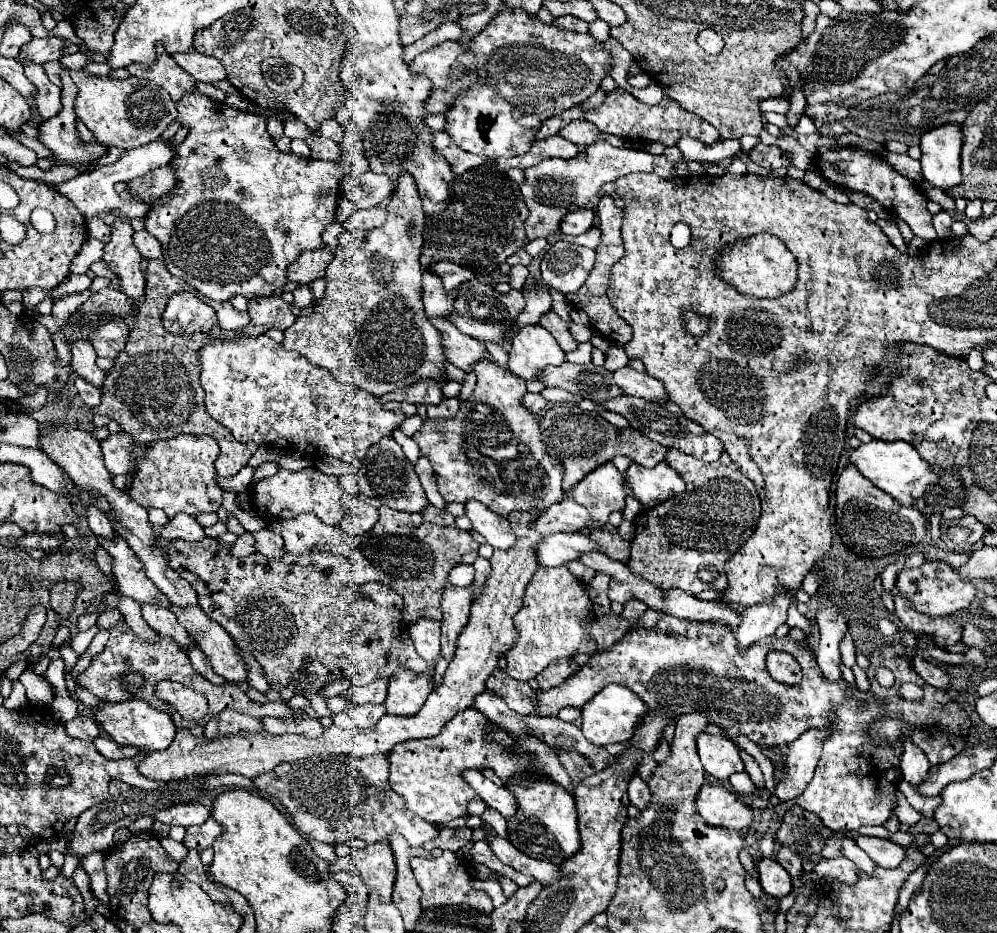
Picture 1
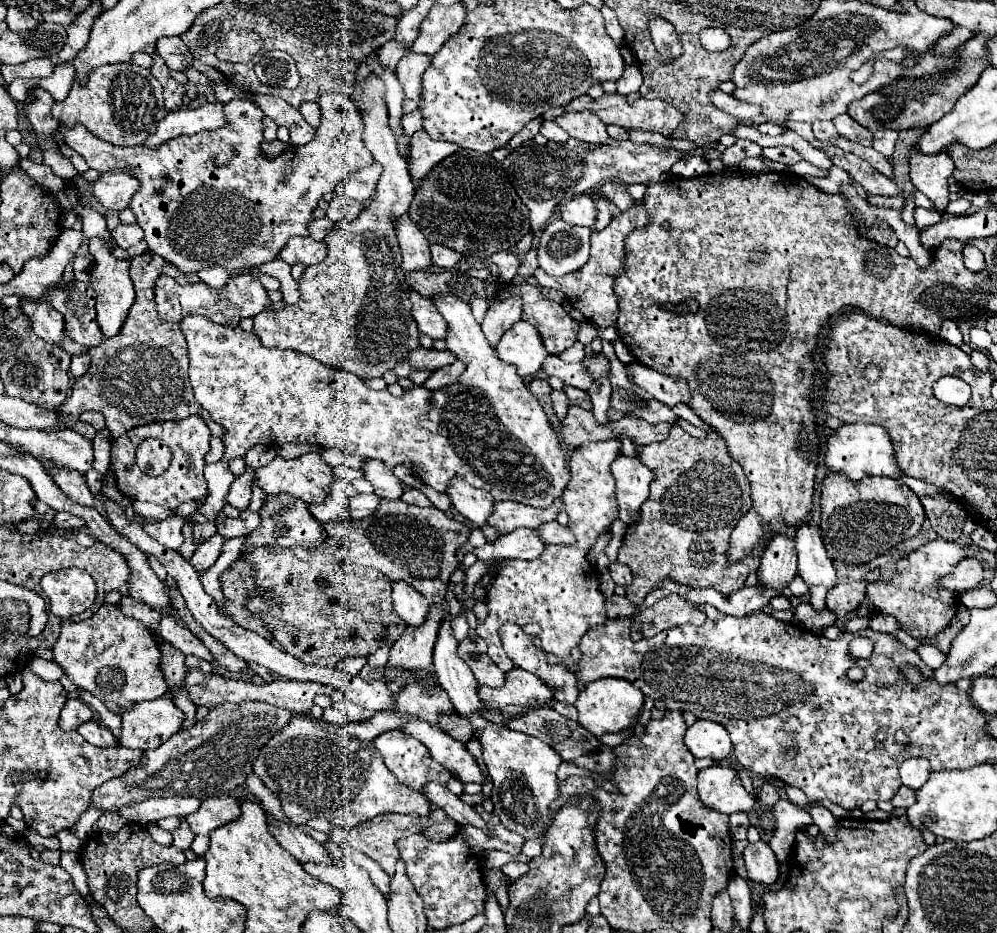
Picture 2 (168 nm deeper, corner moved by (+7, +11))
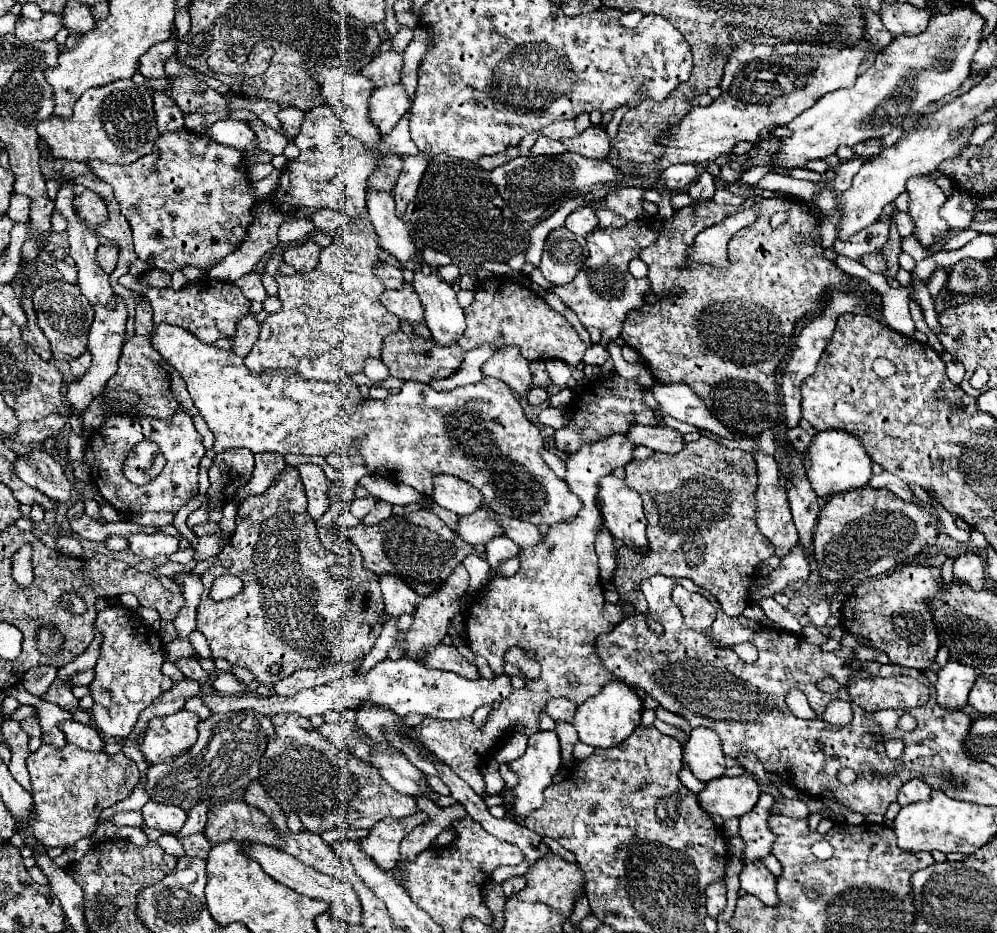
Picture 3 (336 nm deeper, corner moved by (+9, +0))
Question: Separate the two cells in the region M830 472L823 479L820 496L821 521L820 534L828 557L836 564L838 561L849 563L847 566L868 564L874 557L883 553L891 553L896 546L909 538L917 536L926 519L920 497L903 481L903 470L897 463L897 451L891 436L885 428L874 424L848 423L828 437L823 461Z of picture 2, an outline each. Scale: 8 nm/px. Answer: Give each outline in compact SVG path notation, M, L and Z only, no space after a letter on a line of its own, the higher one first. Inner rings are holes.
M848 423L828 437L823 461L830 472L844 473L852 481L860 481L865 477L886 477L900 480L903 475L901 466L897 463L897 451L891 436L885 428L874 424Z
M829 472L823 479L820 496L821 521L820 534L828 557L836 564L838 561L849 563L847 566L868 564L874 557L883 553L891 553L896 546L909 538L917 536L926 519L924 507L920 497L914 493L903 481L886 477L865 477L860 481L852 481L844 473Z

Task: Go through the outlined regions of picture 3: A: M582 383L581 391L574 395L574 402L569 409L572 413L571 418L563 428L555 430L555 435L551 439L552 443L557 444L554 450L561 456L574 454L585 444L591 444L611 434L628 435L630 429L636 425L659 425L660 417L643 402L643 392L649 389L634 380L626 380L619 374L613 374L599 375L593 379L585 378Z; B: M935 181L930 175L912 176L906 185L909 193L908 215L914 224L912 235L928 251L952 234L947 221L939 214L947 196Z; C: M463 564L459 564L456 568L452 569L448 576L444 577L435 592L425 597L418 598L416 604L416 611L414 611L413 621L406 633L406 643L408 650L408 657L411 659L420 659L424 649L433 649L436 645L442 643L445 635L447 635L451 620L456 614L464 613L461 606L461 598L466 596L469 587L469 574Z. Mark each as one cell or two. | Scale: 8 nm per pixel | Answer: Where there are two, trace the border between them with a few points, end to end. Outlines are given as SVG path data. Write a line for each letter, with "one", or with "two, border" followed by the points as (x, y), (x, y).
A: one
B: one
C: one

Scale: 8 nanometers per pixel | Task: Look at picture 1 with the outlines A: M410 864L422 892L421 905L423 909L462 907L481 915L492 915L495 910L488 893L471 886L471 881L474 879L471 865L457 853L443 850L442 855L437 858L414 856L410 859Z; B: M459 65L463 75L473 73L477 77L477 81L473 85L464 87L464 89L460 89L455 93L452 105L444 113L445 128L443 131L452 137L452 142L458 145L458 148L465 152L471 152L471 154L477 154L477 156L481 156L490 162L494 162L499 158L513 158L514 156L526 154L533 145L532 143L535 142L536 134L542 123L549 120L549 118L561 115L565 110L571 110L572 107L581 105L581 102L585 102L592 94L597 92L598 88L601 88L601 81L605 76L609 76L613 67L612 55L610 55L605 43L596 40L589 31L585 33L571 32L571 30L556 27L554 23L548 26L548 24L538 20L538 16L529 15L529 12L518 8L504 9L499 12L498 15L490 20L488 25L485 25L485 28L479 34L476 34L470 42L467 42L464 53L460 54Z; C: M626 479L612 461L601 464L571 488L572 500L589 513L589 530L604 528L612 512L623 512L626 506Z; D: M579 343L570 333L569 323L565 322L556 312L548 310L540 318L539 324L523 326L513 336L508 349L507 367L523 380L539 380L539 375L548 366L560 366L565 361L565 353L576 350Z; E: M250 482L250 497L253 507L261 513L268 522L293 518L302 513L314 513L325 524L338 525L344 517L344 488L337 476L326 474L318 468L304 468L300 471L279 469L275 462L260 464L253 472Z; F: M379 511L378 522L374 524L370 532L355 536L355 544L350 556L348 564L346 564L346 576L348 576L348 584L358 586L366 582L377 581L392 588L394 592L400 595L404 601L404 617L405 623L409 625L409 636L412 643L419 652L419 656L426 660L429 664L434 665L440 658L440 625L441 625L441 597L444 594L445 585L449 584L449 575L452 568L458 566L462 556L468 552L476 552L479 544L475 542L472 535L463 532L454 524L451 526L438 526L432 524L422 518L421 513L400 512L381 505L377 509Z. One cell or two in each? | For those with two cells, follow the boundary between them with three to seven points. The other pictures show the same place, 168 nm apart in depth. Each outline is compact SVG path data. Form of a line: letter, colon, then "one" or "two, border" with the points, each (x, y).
A: one
B: one
C: one
D: two, border (539, 325), (555, 339), (565, 352)
E: two, border (279, 469), (271, 476), (261, 479), (252, 486)
F: two, border (439, 621), (422, 616), (408, 624)

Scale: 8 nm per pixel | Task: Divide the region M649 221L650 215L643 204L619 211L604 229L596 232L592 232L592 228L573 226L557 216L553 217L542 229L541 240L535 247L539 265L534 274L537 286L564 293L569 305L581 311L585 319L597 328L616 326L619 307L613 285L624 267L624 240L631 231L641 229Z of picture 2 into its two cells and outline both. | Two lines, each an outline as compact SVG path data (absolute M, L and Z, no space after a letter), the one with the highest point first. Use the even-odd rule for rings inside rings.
M635 205L627 211L618 212L611 218L611 222L604 229L591 232L590 236L590 256L589 261L584 267L574 273L564 275L563 277L552 277L538 268L535 271L537 286L540 288L557 289L561 291L568 299L571 307L578 309L585 315L589 323L593 323L597 328L606 328L616 326L619 316L618 299L613 292L613 285L617 274L624 267L624 249L623 244L627 235L634 229L641 229L650 221L648 211L642 205Z
M555 216L542 230L535 248L539 268L547 275L563 277L589 261L592 228L573 226Z

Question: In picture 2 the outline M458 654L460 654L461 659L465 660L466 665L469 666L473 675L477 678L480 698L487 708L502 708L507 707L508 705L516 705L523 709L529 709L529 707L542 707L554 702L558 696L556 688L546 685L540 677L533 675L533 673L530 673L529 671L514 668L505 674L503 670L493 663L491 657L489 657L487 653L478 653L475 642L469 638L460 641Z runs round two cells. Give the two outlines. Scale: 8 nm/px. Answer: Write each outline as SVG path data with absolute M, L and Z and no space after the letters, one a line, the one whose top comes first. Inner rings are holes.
M471 639L460 641L458 654L465 660L480 685L489 686L492 689L499 689L505 685L505 672L493 663L487 653L478 653L477 646Z
M514 668L507 672L505 685L499 689L479 684L481 701L486 707L516 705L523 709L546 706L558 696L556 688L546 685L537 675Z

